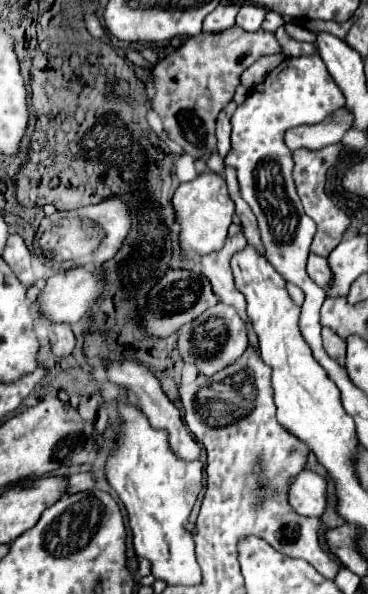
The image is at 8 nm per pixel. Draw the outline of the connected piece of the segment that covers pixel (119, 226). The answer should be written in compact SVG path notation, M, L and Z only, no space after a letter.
M109 197L97 205L81 207L77 211L73 211L73 215L87 217L105 231L103 241L99 243L99 247L93 253L95 265L103 265L105 261L115 257L115 253L119 251L119 245L123 245L127 233L131 231L129 203L125 203L121 197Z

